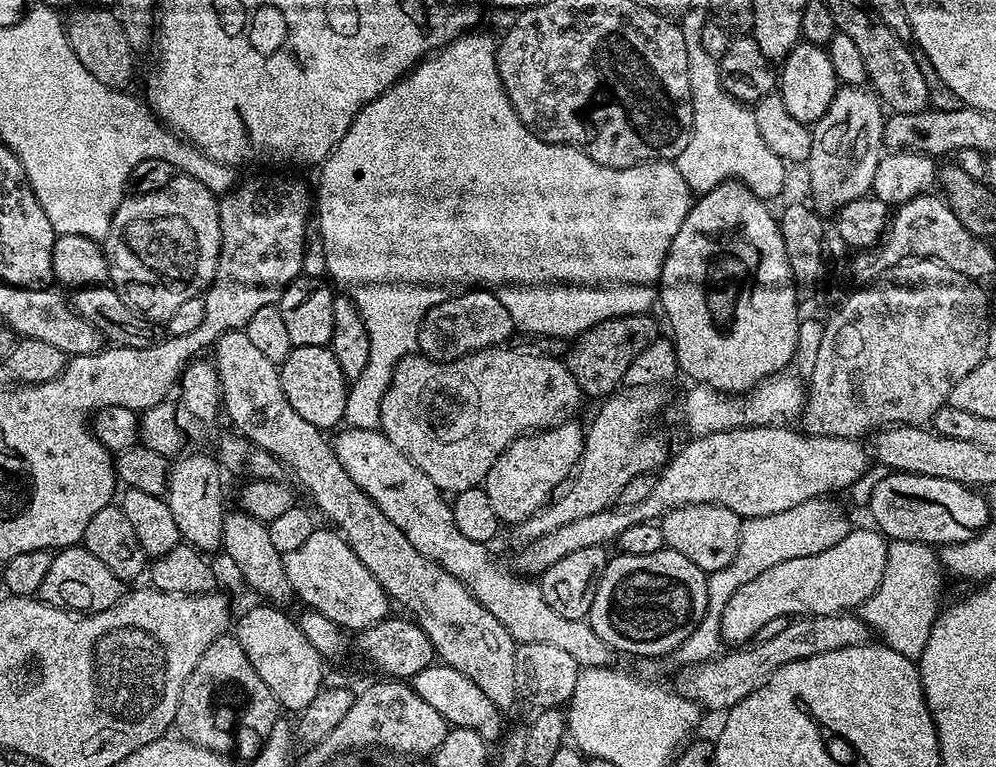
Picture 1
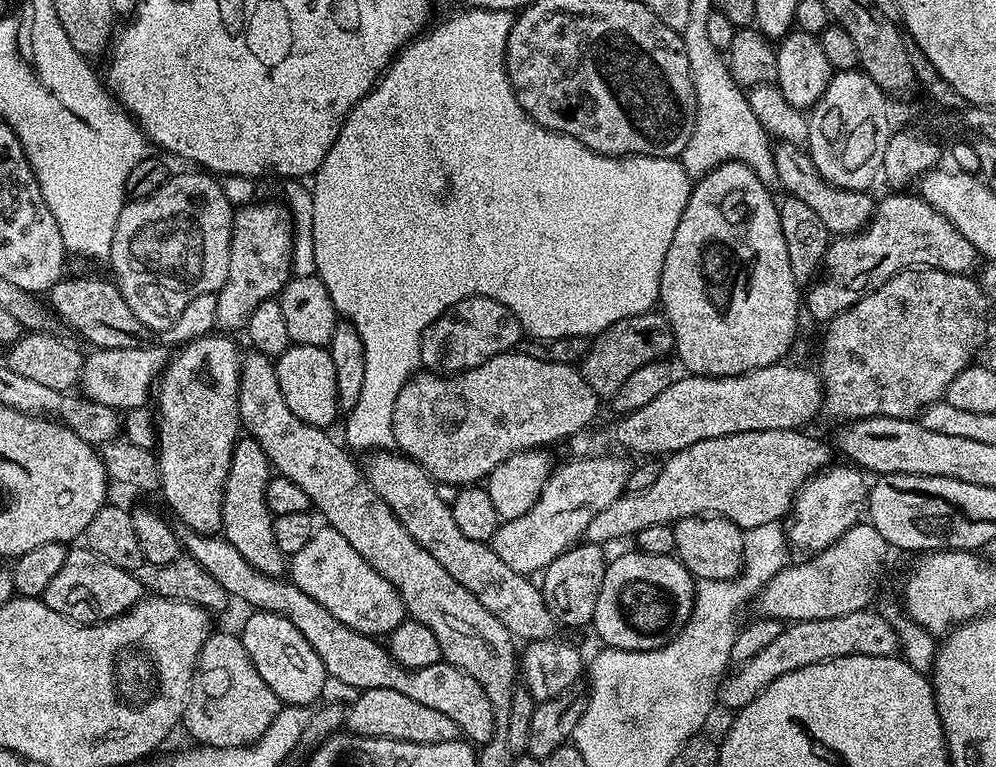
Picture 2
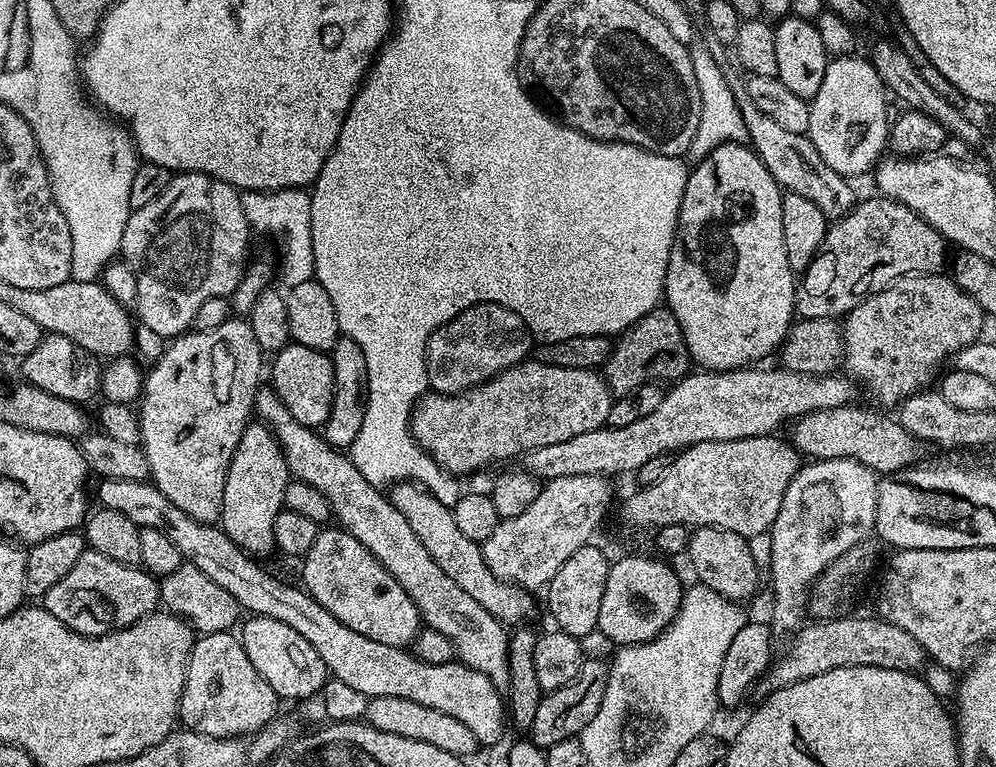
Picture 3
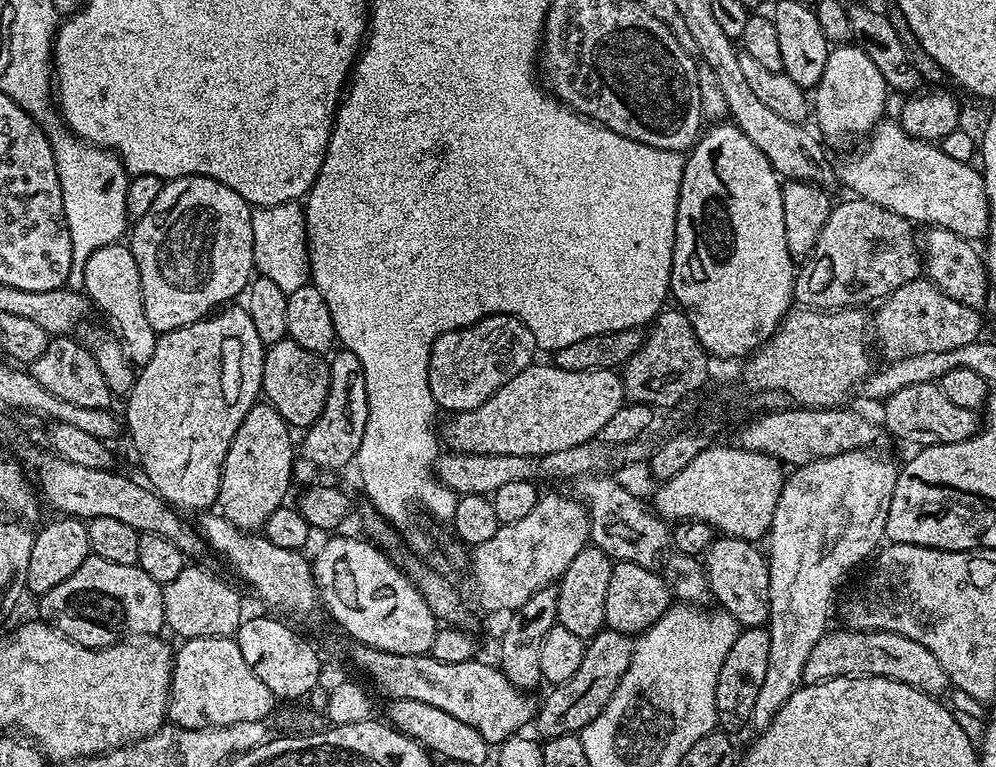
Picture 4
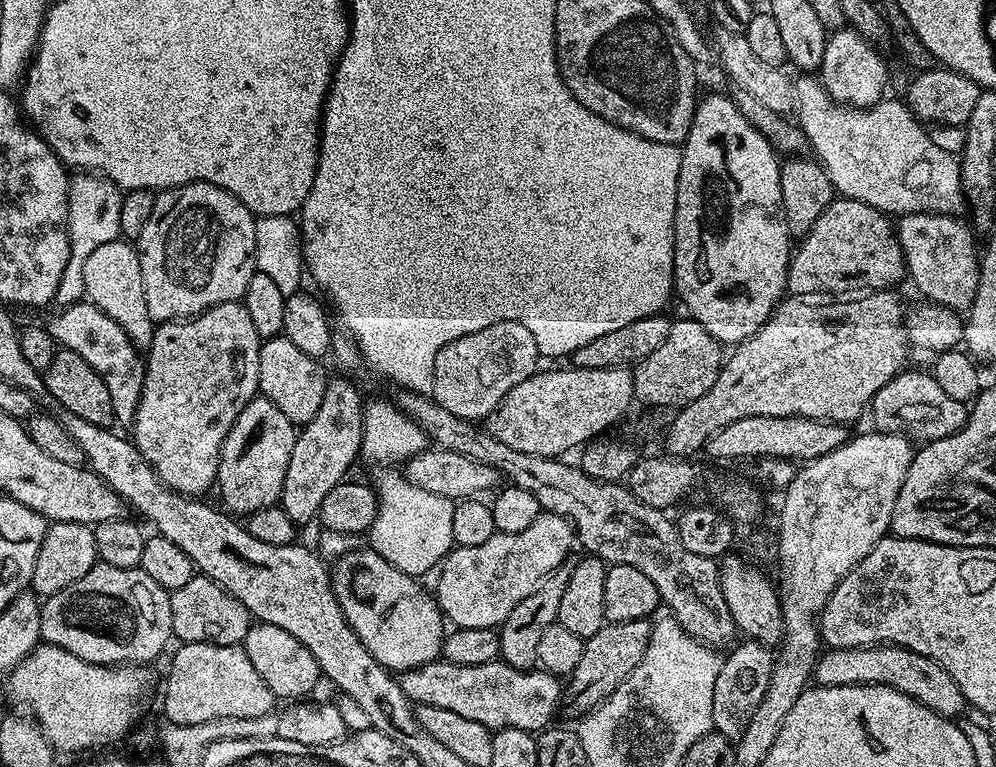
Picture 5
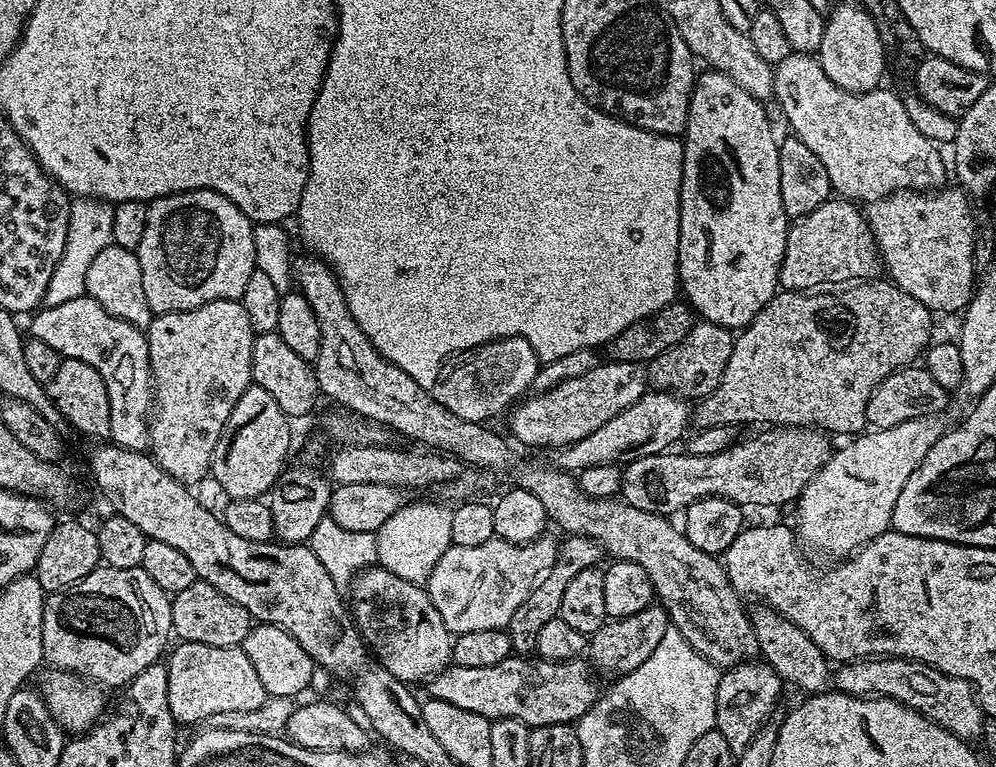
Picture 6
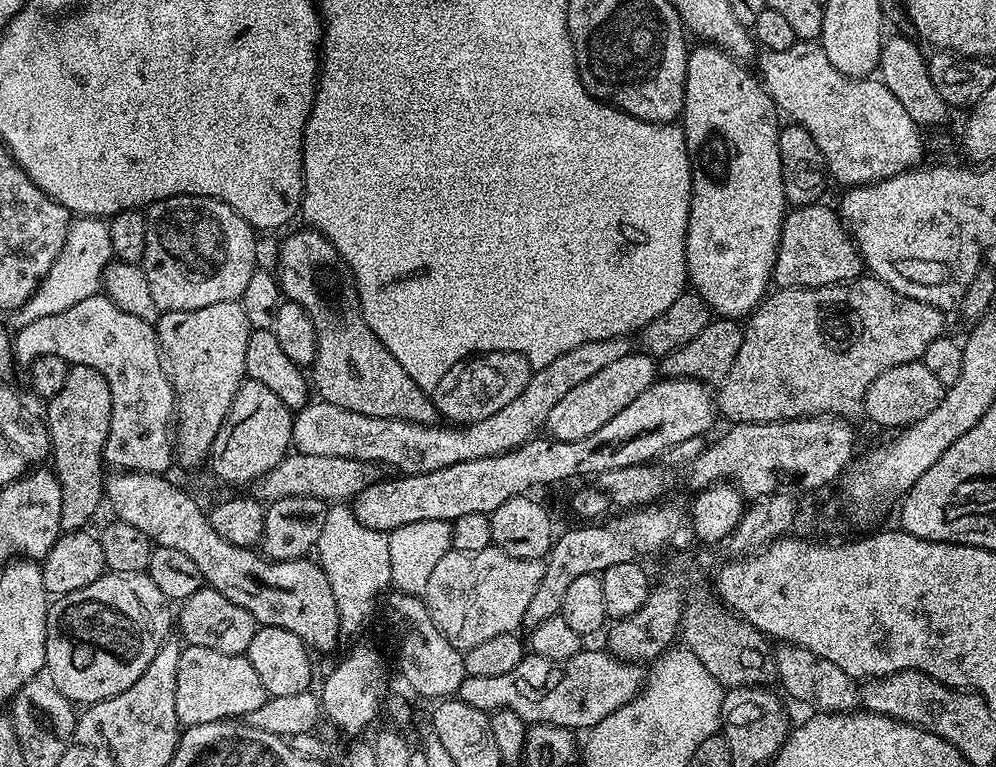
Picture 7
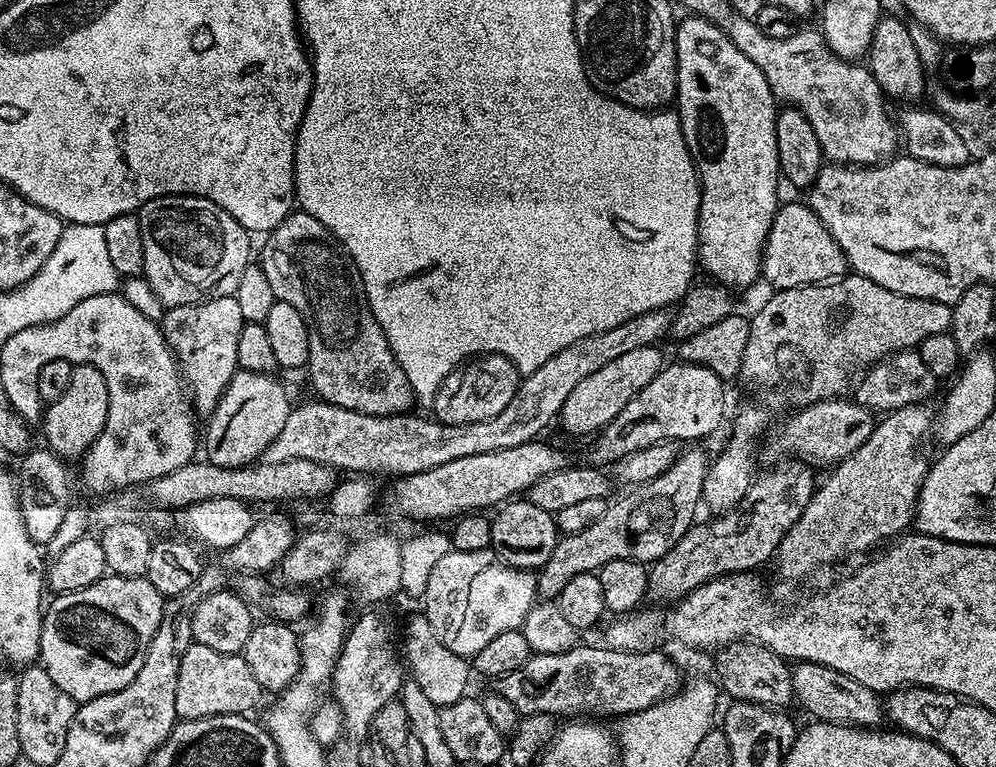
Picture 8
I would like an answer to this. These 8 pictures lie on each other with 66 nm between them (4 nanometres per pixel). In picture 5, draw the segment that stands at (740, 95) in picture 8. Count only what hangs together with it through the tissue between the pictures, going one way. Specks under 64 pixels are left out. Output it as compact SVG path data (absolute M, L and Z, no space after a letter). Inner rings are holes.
M731 95L729 96L708 96L699 101L696 105L696 113L694 118L690 122L690 130L688 131L688 137L684 140L682 147L680 148L680 169L678 170L678 194L676 195L676 217L674 218L674 270L672 271L672 282L674 285L675 295L680 296L680 300L684 303L684 308L691 319L697 320L702 326L706 326L706 330L710 330L710 334L714 339L722 346L735 346L743 342L746 338L750 338L755 334L759 328L764 325L772 316L772 312L776 309L777 304L781 300L785 299L786 289L788 286L788 261L790 259L790 244L788 248L788 240L790 241L790 233L788 231L788 223L784 217L784 211L782 210L782 186L780 185L780 166L781 161L778 159L778 153L775 148L772 147L771 141L768 137L763 136L760 131L747 120L742 113L738 110L735 99Z

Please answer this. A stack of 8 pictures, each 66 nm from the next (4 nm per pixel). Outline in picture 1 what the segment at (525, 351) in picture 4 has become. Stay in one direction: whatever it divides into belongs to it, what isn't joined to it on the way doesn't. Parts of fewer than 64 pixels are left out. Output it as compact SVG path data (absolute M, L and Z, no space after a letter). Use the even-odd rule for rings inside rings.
M469 290L451 296L446 302L436 304L428 311L418 330L416 347L419 355L428 356L431 360L457 360L478 350L507 345L511 341L508 339L511 338L512 332L514 333L514 325L510 310L506 310L506 306L496 297L495 292L491 290Z

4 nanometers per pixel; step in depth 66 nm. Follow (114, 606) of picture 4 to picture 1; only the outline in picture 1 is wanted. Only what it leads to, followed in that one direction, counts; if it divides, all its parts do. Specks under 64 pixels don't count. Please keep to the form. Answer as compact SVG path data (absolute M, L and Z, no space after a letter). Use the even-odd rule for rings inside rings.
M73 546L59 549L53 555L50 562L50 571L46 574L46 579L42 582L38 596L44 603L53 604L55 608L64 608L68 612L87 614L89 612L110 610L110 606L114 606L120 601L120 597L125 595L125 592L125 581L118 579L114 574L110 574L110 569L103 562L98 562L98 558L94 558L94 554L90 554L87 548Z

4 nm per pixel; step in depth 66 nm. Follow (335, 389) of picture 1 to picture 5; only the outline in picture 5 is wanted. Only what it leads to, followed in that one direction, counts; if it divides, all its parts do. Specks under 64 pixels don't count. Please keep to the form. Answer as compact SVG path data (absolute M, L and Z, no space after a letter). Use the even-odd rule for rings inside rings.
M283 334L269 336L260 345L258 354L258 389L259 395L265 396L290 422L297 426L309 424L318 414L318 406L322 406L322 398L328 389L329 373L324 373L324 368L317 357L310 354L302 354L290 338Z

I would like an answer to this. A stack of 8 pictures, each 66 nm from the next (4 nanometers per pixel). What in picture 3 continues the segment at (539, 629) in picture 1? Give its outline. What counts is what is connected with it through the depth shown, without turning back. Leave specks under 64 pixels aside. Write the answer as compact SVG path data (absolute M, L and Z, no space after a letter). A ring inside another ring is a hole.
M415 482L391 485L390 499L393 506L402 512L403 517L410 524L410 529L418 536L418 541L426 546L426 550L433 555L435 562L438 562L447 577L454 578L463 590L466 590L479 605L484 606L503 625L520 626L528 622L532 616L533 593L527 588L507 584L494 575L490 566L486 566L483 547L466 538L462 530L458 530L450 508L438 502L438 498L434 498L432 492Z

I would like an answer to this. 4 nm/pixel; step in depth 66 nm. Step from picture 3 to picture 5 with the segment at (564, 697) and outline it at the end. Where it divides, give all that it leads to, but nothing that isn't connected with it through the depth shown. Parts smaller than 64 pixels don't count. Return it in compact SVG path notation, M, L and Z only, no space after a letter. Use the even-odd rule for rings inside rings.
M631 620L630 622L618 622L613 624L605 622L602 630L594 634L589 640L584 641L584 653L582 659L578 661L578 666L574 666L571 676L566 680L566 691L562 700L572 712L587 714L592 709L597 708L600 703L610 698L630 674L634 674L634 666L642 662L642 654L646 654L646 646L650 642L653 621Z

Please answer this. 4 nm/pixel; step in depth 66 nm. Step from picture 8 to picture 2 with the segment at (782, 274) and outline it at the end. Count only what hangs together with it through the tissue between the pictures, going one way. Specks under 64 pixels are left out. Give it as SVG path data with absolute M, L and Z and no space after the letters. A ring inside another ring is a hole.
M892 194L877 203L872 211L872 219L861 232L853 236L842 236L833 239L828 245L824 262L818 275L813 279L806 292L806 312L816 320L831 322L839 312L845 312L864 297L866 292L873 292L882 286L894 274L905 272L907 268L941 268L944 272L971 273L977 267L978 253L976 248L958 234L958 230L934 206L930 206L918 194Z

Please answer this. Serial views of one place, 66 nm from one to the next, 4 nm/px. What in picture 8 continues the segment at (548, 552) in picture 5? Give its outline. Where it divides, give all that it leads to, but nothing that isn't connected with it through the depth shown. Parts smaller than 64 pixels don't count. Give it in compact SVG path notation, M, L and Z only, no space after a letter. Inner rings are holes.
M483 548L477 552L458 552L450 551L446 554L446 558L442 558L438 562L438 566L434 566L434 571L430 573L430 583L426 585L426 590L422 597L422 603L424 603L424 608L422 608L422 615L430 622L430 626L434 630L434 634L438 634L438 638L446 646L446 650L450 650L454 654L465 658L471 658L478 654L478 650L484 649L486 645L494 638L498 638L498 634L506 634L506 630L520 630L524 627L524 619L526 614L531 610L533 604L537 603L538 593L536 591L536 578L537 573L535 571L529 570L527 568L512 568L508 564L503 564L498 557L496 557L495 552Z

